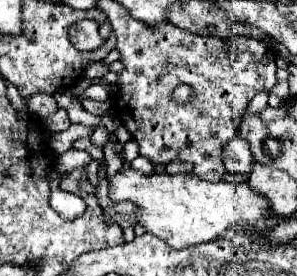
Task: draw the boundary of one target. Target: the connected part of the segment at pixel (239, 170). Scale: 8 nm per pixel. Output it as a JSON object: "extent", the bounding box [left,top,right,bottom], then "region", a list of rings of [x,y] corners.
{"extent":[224,137,256,175],"region":[[[234,137],[224,147],[224,163],[226,169],[234,175],[250,175],[256,159],[250,151],[250,145],[246,145],[246,141],[242,141],[240,137]]]}

